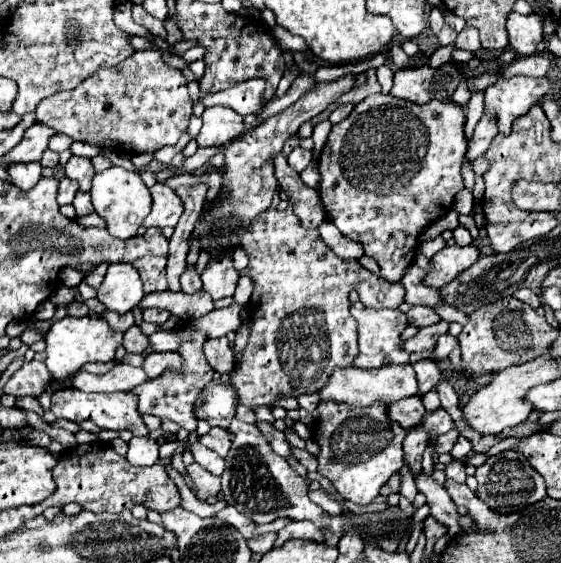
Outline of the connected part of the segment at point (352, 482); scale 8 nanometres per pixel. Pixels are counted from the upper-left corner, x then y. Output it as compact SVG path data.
M321 401L317 407L317 413L319 413L319 417L315 421L313 439L321 445L321 455L317 457L319 473L325 475L335 485L335 489L341 493L343 499L347 499L351 503L359 503L359 505L373 503L373 499L379 495L379 489L387 483L387 479L403 467L401 443L409 431L387 417L385 405L373 405L359 413L359 409L351 409L345 403Z

